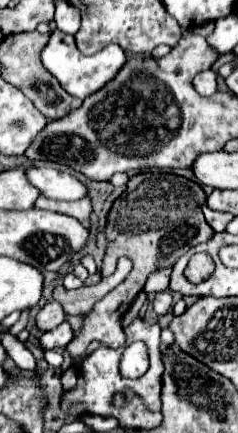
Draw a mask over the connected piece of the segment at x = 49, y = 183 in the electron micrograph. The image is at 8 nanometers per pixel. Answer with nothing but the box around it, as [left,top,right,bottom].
[26,167,86,201]

